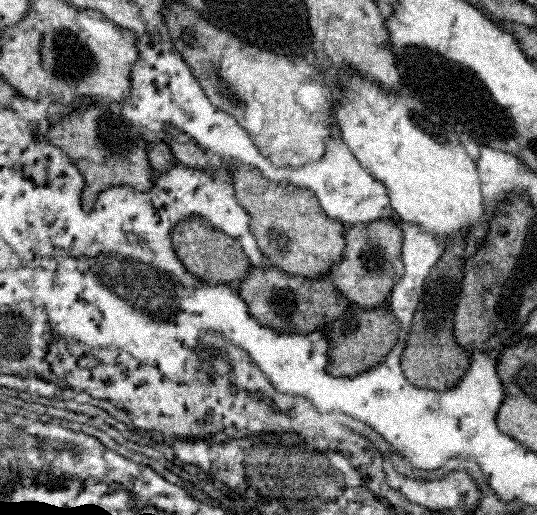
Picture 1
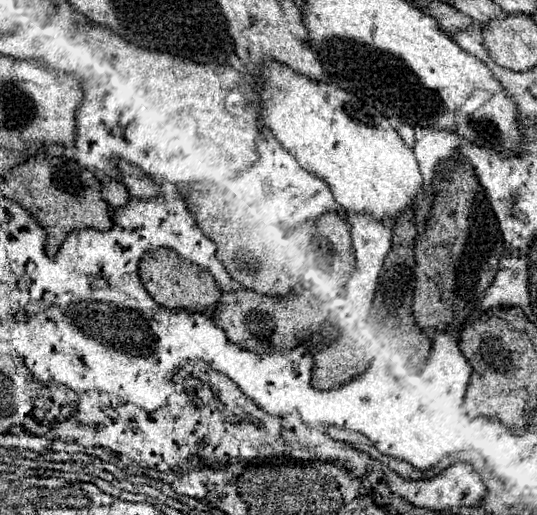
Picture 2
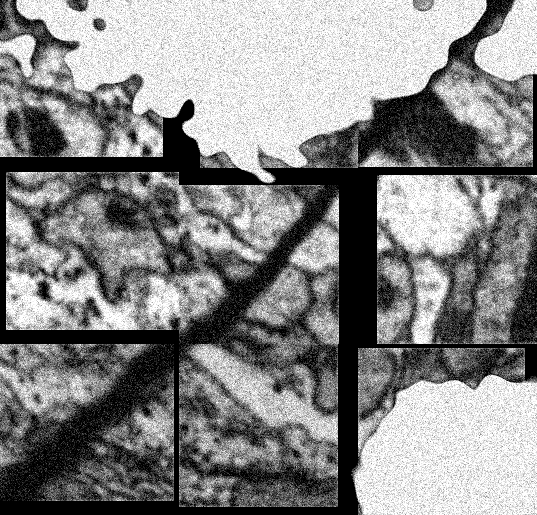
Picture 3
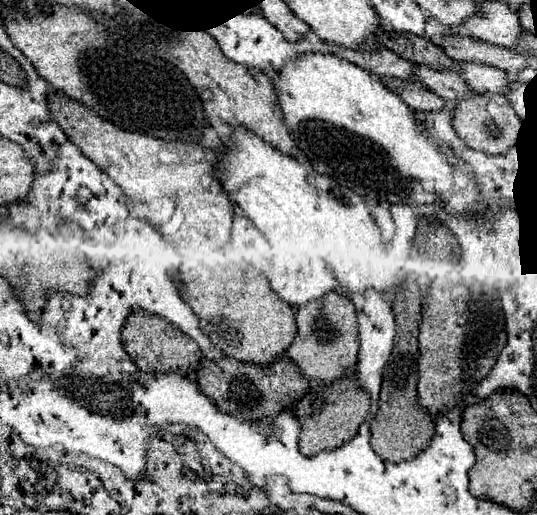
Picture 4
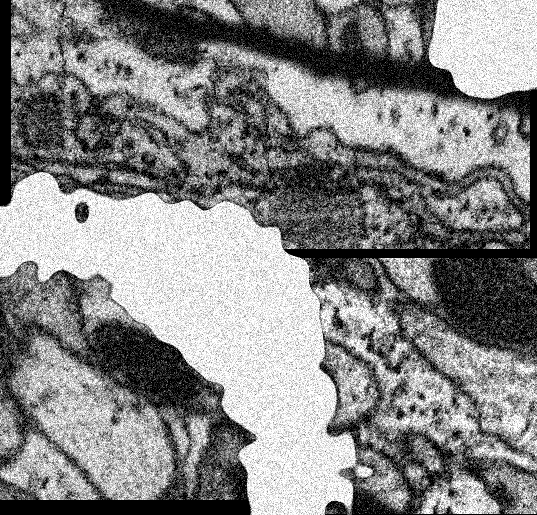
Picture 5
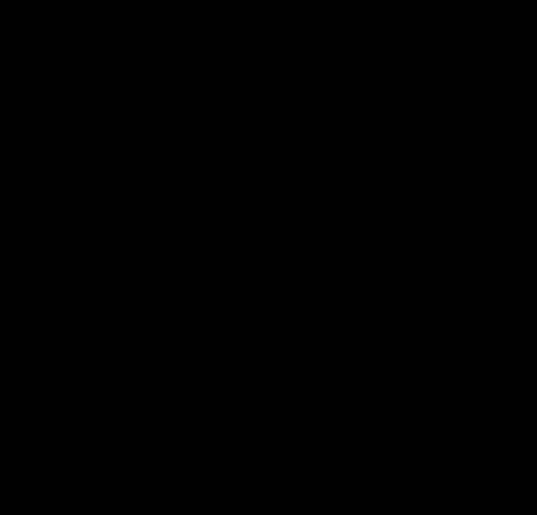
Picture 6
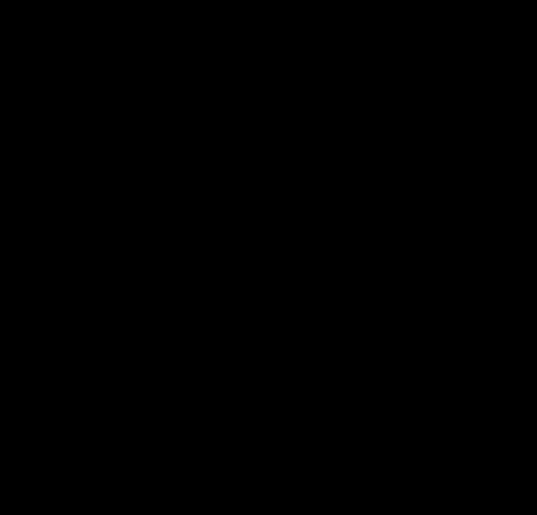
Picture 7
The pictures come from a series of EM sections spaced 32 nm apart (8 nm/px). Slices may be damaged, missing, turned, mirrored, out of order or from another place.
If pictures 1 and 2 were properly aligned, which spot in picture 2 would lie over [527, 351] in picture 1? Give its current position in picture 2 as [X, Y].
[490, 328]

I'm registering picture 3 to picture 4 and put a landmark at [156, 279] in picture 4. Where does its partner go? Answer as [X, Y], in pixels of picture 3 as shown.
[212, 289]

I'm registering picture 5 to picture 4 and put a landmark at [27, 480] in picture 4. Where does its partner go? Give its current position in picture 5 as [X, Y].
[89, 135]

